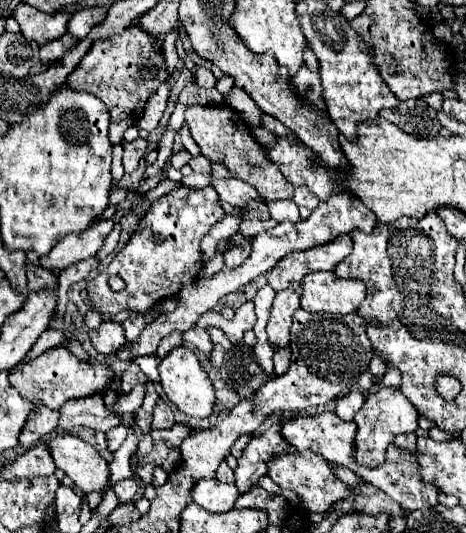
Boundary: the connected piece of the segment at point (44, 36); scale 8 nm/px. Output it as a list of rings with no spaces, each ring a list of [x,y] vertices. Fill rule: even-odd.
[[[20,4],[12,16],[20,24],[20,32],[24,34],[24,38],[36,42],[38,46],[44,46],[46,42],[60,38],[66,32],[66,24],[70,20],[68,12],[58,12],[50,16],[26,4]]]

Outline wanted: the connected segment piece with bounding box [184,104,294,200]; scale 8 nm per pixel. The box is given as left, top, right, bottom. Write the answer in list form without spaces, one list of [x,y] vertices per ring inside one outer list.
[[[198,104],[186,106],[184,122],[190,128],[192,138],[200,146],[200,152],[206,158],[210,158],[210,162],[222,160],[228,166],[230,174],[252,184],[264,200],[286,200],[286,198],[294,196],[294,186],[288,184],[288,180],[284,180],[282,172],[276,170],[276,164],[272,164],[268,160],[264,146],[260,146],[252,138],[246,122],[232,108],[225,104],[219,106]]]

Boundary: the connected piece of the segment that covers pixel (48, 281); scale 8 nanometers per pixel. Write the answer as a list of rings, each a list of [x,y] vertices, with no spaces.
[[[28,264],[28,288],[32,292],[40,292],[40,290],[46,290],[46,288],[56,290],[56,286],[58,286],[58,278],[52,272],[48,272],[40,266]]]

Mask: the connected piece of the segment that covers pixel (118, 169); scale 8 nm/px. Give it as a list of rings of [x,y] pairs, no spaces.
[[[116,144],[114,146],[114,156],[112,156],[112,178],[120,180],[124,176],[124,168],[122,168],[122,146]]]

